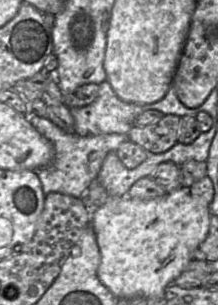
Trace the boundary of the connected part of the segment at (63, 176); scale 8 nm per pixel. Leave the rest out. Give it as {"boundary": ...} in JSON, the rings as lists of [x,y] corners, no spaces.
{"boundary":[[[29,116],[30,124],[52,145],[54,157],[52,162],[35,170],[45,195],[61,193],[82,198],[89,186],[96,181],[103,161],[109,152],[116,152],[121,143],[128,141],[125,134],[103,134],[81,137],[68,134],[52,123],[48,118]]]}

